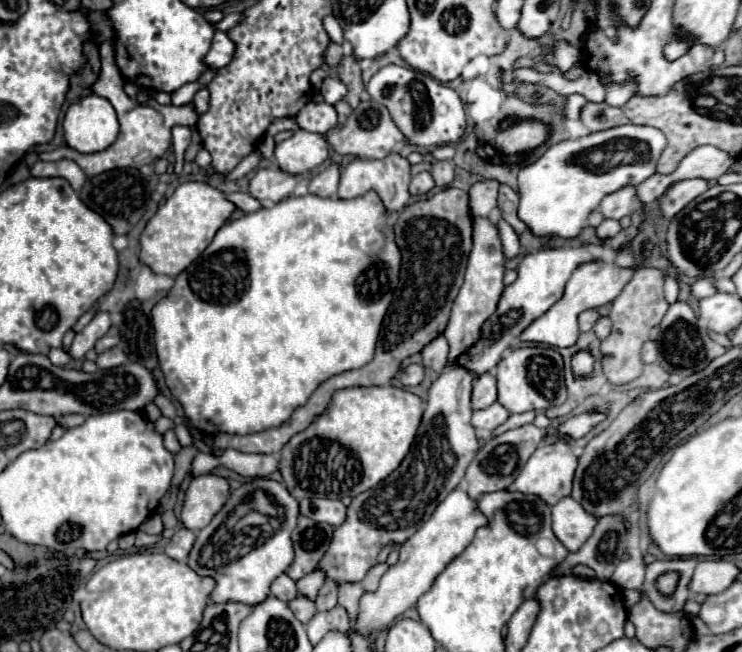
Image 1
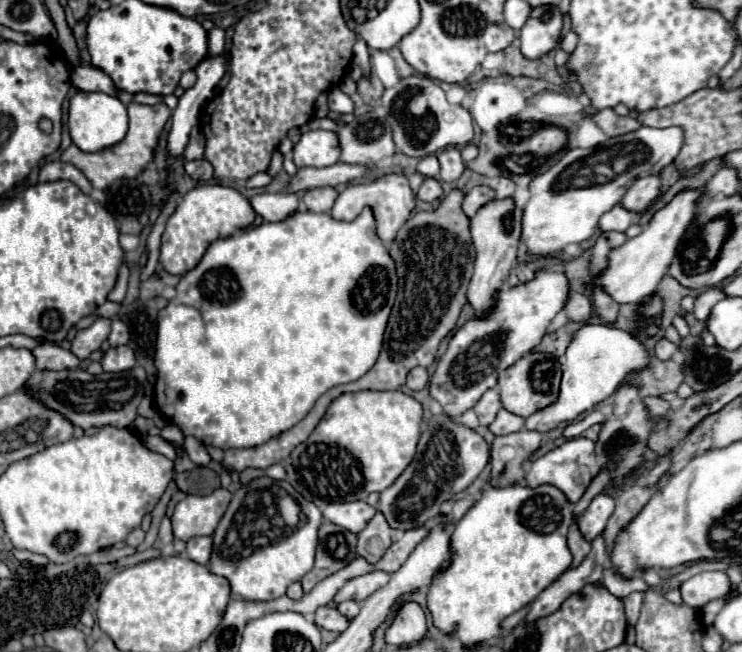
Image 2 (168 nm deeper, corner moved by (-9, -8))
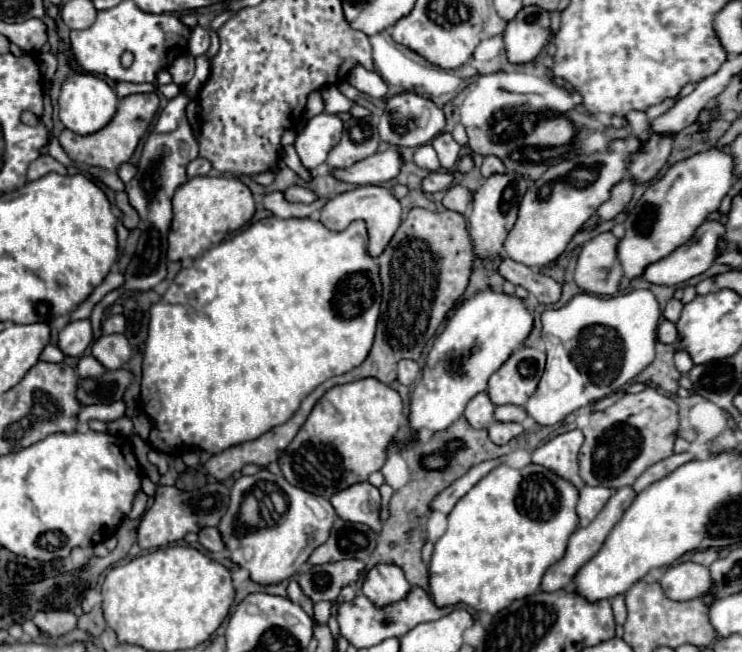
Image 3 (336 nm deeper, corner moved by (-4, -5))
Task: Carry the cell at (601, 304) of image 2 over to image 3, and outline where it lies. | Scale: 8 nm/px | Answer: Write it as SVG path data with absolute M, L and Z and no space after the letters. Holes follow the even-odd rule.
M603 232L583 244L575 268L575 282L587 294L615 296L619 292L623 270L617 260L617 242L611 232Z

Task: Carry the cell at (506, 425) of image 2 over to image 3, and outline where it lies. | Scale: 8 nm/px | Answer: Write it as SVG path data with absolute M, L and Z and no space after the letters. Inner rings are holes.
M497 406L495 408L495 420L497 422L523 422L525 420L525 410L521 406Z

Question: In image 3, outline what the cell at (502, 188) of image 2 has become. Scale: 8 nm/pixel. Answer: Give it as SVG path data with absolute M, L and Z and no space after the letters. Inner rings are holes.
M487 156L487 158L483 160L483 166L481 166L483 178L489 178L489 176L501 174L501 172L505 172L505 166L503 166L503 162L501 162L497 156Z

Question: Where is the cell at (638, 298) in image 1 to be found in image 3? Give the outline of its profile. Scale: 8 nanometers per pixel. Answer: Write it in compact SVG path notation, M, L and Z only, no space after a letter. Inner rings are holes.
M639 392L639 394L625 394L619 398L613 406L609 406L603 412L593 412L589 426L583 428L585 442L579 452L579 468L581 468L581 478L589 486L605 486L611 490L631 486L637 476L641 476L649 466L669 458L673 454L673 442L679 426L679 416L677 416L677 404L667 398L659 400L661 396L657 392Z

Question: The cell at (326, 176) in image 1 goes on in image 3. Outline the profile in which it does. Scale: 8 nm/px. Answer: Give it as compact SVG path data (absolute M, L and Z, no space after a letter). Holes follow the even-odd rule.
M291 186L291 188L287 188L287 190L285 190L285 198L287 198L289 202L311 204L311 202L313 202L313 200L317 200L319 196L317 196L313 190L309 190L309 188L303 188L303 186Z

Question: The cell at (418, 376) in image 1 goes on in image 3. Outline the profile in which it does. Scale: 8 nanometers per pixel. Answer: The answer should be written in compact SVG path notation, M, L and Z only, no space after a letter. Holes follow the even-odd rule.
M401 360L399 362L399 382L401 384L405 384L405 386L409 386L409 384L413 384L415 380L419 378L419 366L417 366L417 362L413 362L413 360Z

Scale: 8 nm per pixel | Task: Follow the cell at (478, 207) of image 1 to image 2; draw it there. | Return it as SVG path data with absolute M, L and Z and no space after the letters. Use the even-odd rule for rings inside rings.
M474 187L470 189L466 195L464 195L464 201L462 201L462 209L468 217L474 217L478 207L486 205L490 199L494 199L494 191L490 187Z

